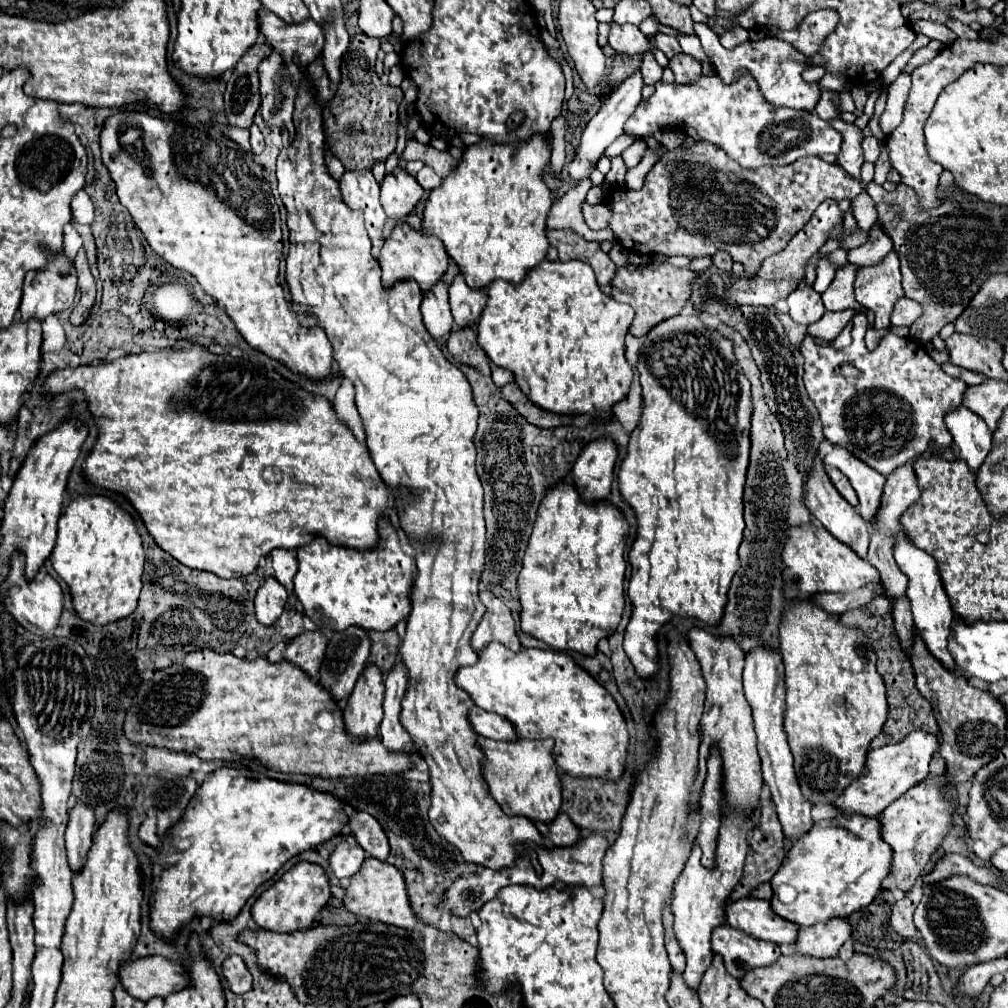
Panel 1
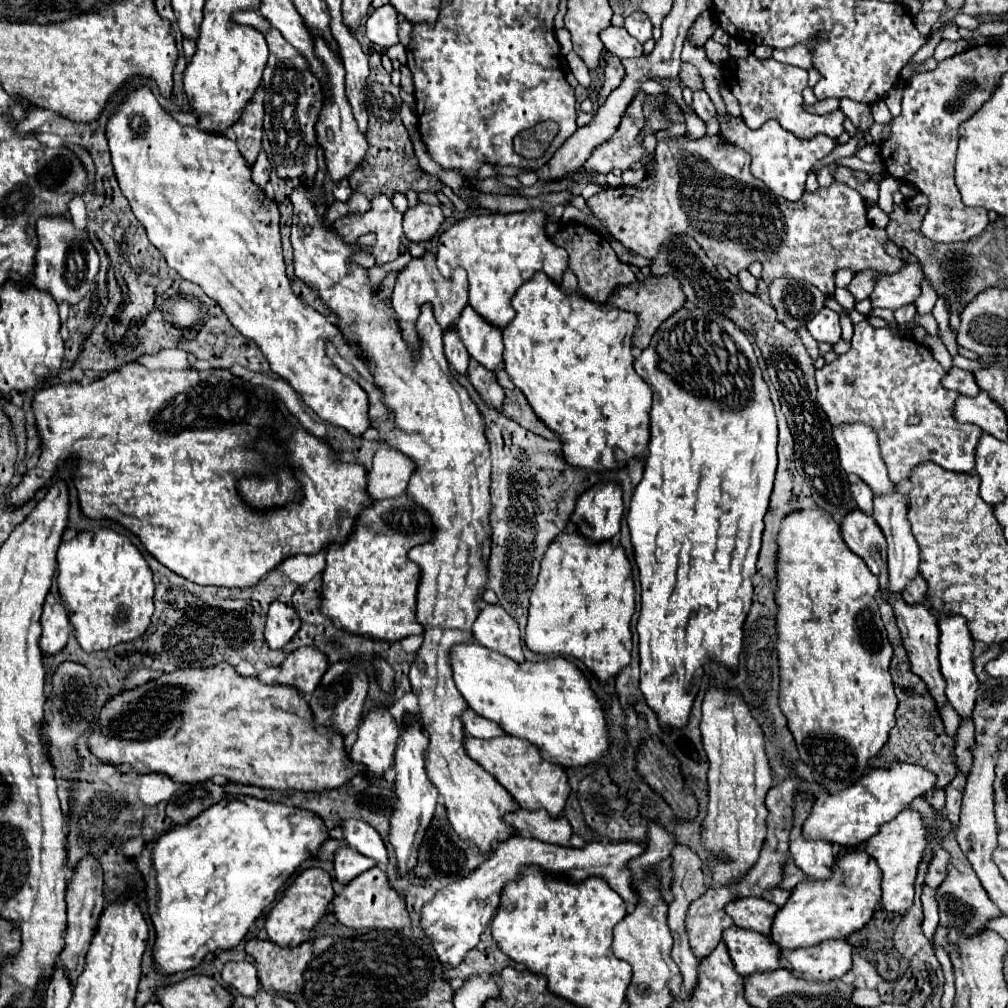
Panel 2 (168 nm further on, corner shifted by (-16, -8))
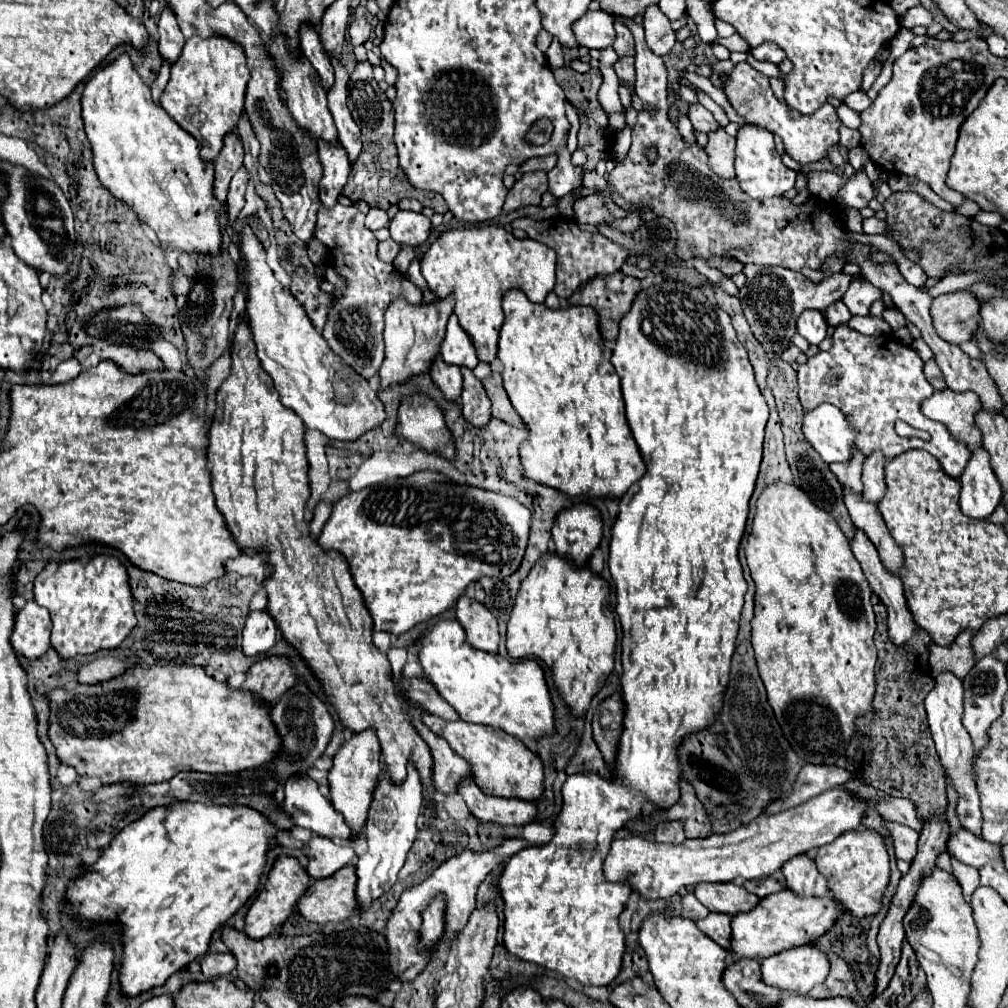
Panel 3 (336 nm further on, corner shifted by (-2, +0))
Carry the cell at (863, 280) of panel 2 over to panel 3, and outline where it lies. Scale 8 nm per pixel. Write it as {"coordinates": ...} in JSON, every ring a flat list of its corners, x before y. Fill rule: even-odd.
{"coordinates":[[746,265,744,275,748,279,746,285,740,289,738,297,742,301,744,315,752,327,754,337,768,353,782,353,784,349,788,349,788,345,792,343,790,339,794,335,796,317,804,309,826,309,828,305,840,301,850,285,850,275,846,273,834,273,822,283,812,283,802,273,780,265,772,265,772,267],[790,311,794,319,790,319]]}

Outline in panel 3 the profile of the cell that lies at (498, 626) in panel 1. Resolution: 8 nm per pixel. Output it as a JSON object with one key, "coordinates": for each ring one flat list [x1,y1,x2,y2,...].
{"coordinates":[[462,595,456,603,456,617,466,631,466,643,488,653,498,653,498,621,482,603]]}

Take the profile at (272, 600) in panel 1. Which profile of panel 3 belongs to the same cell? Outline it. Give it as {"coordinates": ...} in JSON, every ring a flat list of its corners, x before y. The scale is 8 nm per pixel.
{"coordinates":[[252,611,244,627,242,649,250,657,258,653,266,653,274,647,276,637,278,637,278,627,272,615,268,611]]}

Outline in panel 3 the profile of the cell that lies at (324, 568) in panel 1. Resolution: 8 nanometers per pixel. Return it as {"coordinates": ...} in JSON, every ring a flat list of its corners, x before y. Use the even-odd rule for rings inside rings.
{"coordinates":[[422,471,342,497,334,505,332,517,318,537,318,545,324,551,334,549,342,553,342,557,348,561,352,579,362,591,362,597,374,619,374,631,400,635,406,633,410,625,414,627,416,623,428,621,452,607,470,581,478,581,482,575,494,577,504,571,506,575,514,573,524,557,528,531,530,509,512,497,482,491,468,483,456,483,442,473],[436,535,440,535,440,541,432,539]]}

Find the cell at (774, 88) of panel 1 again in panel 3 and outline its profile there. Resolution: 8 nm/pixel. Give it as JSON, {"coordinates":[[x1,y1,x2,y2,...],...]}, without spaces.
{"coordinates":[[746,61,736,63,734,69,728,73,728,79,724,83,724,93,730,101,730,105,736,109,736,113,742,119,746,119,758,127,764,127,764,129,772,131,774,135,780,135,784,141,786,153,792,159,800,161,802,165,808,165,812,161,826,157,826,149,830,145,838,143,838,127,842,123,836,115,836,109,830,103,824,103,818,111,814,111,810,115,802,115,802,113,790,109,788,105,778,103,778,99,772,93,770,79,764,73,760,73,758,69,750,67]]}

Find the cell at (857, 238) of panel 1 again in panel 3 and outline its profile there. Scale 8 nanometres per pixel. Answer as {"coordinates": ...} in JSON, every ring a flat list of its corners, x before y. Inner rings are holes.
{"coordinates":[[626,19,626,23,634,33,636,41,636,95,652,109,642,109,638,113,638,121,632,129,630,153,624,165,616,165,616,169,610,173,608,187,594,195,586,195,574,203,576,221,580,225,608,225,610,229,616,229,620,233,634,233,642,225,640,211,652,211,654,215,666,217,676,225,678,253,686,259,700,257,708,261,710,257,726,255,738,259,744,265,782,265,794,271,802,271,804,267,822,269,824,261,832,255,844,257,846,261,860,265,862,275,870,283,880,285,880,289,892,297,892,301,906,315,906,319,922,331,924,341,932,349,934,359,946,377,946,385,954,391,974,391,986,409,1000,413,1002,397,984,363,978,359,970,359,958,345,952,345,936,335,930,315,932,297,924,289,910,285,902,277,898,263,874,263,870,259,870,245,850,241,850,231,844,225,842,209,836,203,824,203,818,197,808,197,800,205,794,205,786,197,752,199,748,193,742,191,736,177,724,179,712,171,704,147,700,147,698,143,684,143,676,125,668,119,668,83,664,61,648,49,642,25,636,25,630,19],[652,147,656,149,656,161,660,163,648,165,648,169,652,167,652,171,644,177,640,169,646,165,646,161,650,161,646,153],[614,189,624,195,624,199,632,207,636,207,636,211,626,211,626,217,622,219,614,217,606,207,606,199,612,201]]}

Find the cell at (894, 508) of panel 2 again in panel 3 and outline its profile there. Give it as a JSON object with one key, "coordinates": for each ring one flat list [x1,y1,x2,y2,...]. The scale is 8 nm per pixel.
{"coordinates":[[874,453,872,457,864,459,864,469,862,469,864,493,862,493,862,499,876,505,876,507,878,507,880,499,886,495,884,465,886,465,886,459,882,457,882,453]]}

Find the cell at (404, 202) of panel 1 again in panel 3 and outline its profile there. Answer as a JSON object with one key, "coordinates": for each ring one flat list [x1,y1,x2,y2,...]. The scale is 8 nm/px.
{"coordinates":[[398,211,390,221,390,235,396,243,406,243,410,247,422,245,430,235,430,219,416,211]]}

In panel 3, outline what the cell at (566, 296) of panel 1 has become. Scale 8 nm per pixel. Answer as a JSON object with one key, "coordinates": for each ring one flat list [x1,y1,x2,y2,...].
{"coordinates":[[508,289,502,307,506,319,498,339,498,359,504,365,504,389,530,429,530,437,520,449,526,477,562,489,570,497,622,497,644,473,644,461,628,427,620,377,610,363,612,351,606,353,596,309,580,305,550,309,546,303,530,301,520,289]]}

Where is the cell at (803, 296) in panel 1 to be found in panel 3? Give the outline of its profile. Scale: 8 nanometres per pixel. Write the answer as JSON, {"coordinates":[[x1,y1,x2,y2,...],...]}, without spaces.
{"coordinates":[[806,309,798,321,798,333,812,345,820,345,820,341,826,337,826,319,822,315,822,311,818,309]]}

